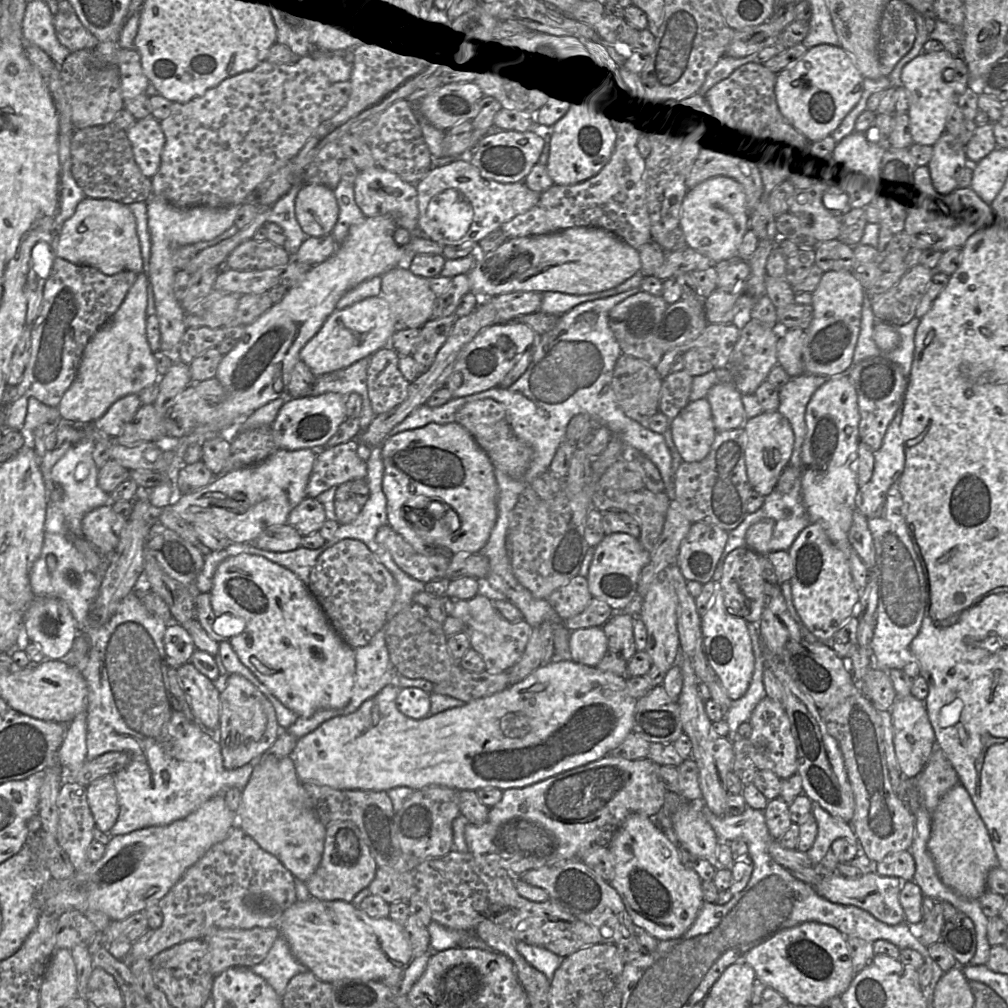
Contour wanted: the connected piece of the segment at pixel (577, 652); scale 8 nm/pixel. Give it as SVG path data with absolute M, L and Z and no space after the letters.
M602 627L572 631L569 636L571 660L596 667L608 650L608 641Z

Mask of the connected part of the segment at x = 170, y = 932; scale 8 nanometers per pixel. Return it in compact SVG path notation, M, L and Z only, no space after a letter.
M237 824L221 842L213 845L181 879L159 900L163 922L159 928L149 928L135 942L123 961L128 965L139 959L151 960L158 953L191 939L204 939L217 929L251 929L277 927L286 909L297 901L295 877L269 852L263 850Z

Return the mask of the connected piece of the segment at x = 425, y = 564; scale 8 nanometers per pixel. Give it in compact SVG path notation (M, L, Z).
M389 524L377 530L376 540L389 551L395 563L412 578L423 583L444 579L450 563L449 558L418 553Z

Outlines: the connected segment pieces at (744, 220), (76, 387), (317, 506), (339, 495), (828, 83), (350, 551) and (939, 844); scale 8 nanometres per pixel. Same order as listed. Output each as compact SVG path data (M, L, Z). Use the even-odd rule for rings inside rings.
M728 176L710 178L688 191L681 210L679 227L682 229L688 247L708 257L714 264L736 258L743 237L750 229L750 213L743 186Z
M138 274L120 307L86 345L75 379L57 406L63 419L92 424L115 401L129 394L139 394L161 377L146 337L148 285L147 274Z
M306 497L289 513L287 524L302 536L319 531L326 520L324 506L312 497Z
M366 478L347 481L337 486L334 497L336 521L348 524L354 521L369 498Z
M829 44L812 47L794 64L777 74L774 93L784 119L808 141L832 136L844 118L857 105L863 94L864 77L852 57L842 48Z
M345 538L327 548L311 570L308 587L322 606L332 627L350 647L367 645L386 622L397 585L389 570L360 540Z
M962 784L951 788L931 813L927 849L940 880L956 894L977 900L988 891L987 875L992 868L998 866L998 859L987 828Z

